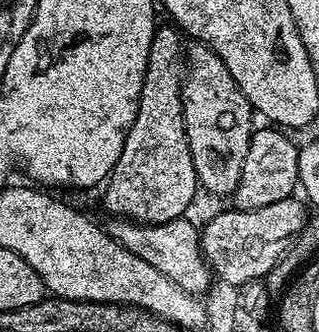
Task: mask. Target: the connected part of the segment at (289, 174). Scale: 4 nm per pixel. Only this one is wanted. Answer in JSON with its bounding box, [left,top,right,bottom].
[233,125,299,211]

